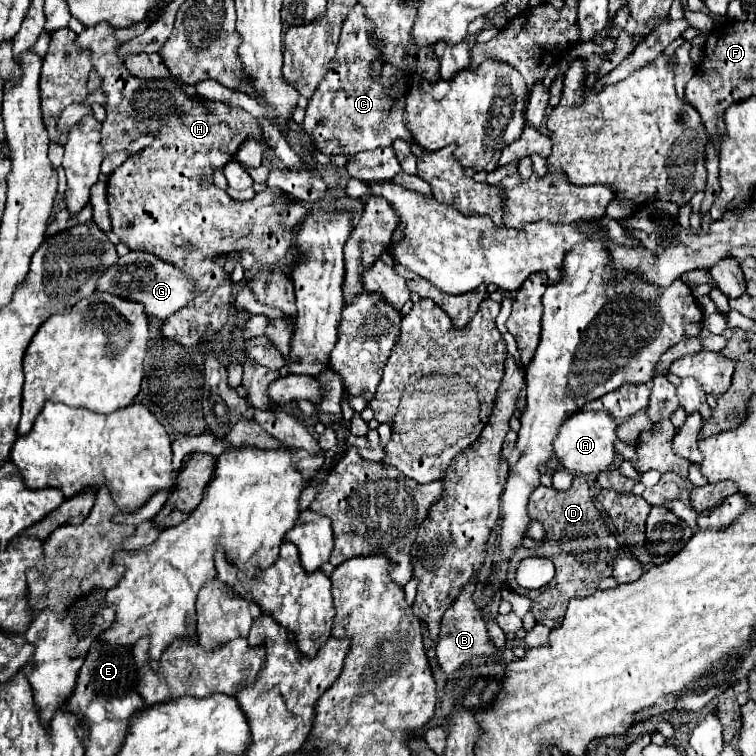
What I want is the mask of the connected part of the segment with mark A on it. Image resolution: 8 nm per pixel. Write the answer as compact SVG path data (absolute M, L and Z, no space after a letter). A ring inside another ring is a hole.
M576 413L570 419L566 419L554 439L554 455L558 461L570 471L580 475L600 473L608 469L614 461L614 441L616 441L616 421L608 413Z

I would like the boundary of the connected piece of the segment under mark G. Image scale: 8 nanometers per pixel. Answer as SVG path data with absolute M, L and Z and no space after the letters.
M130 251L128 255L120 257L98 279L96 291L104 291L122 299L142 303L146 315L158 317L158 319L170 317L180 307L184 307L190 301L190 297L194 297L194 289L190 289L190 281L186 281L186 275L182 273L182 269L174 269L174 265L166 265L164 261L158 261L158 257L146 251Z

